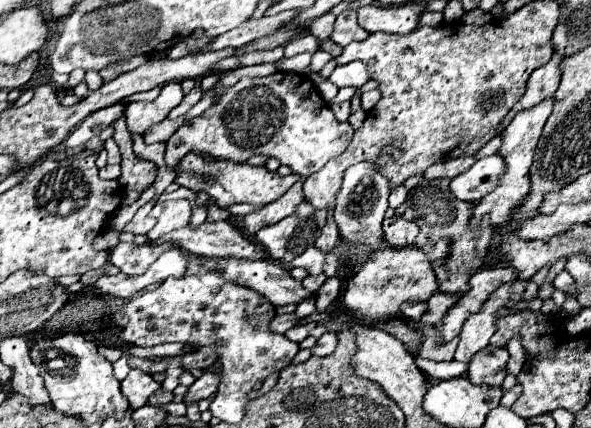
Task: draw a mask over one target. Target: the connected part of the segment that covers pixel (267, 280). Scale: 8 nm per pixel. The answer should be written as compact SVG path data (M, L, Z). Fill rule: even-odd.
M205 258L205 266L213 268L219 266L223 270L223 276L227 280L239 280L241 284L253 288L255 292L263 294L273 306L285 306L285 304L299 304L305 298L315 298L317 292L309 292L303 288L299 280L295 280L289 272L287 266L281 266L273 260L257 260L257 262L247 262L247 260L235 260L235 258Z

